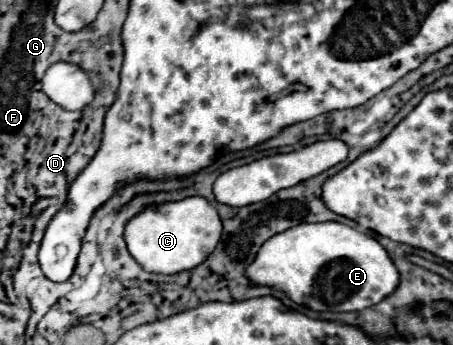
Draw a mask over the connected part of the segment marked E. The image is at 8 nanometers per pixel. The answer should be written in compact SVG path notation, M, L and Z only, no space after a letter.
M326 221L302 223L268 239L248 267L248 279L276 287L294 303L314 311L360 311L392 295L400 283L400 273L372 235Z

